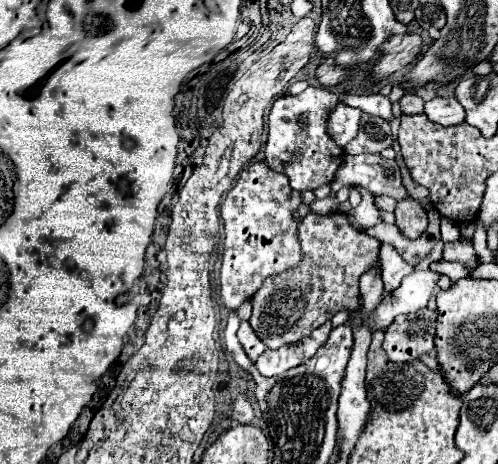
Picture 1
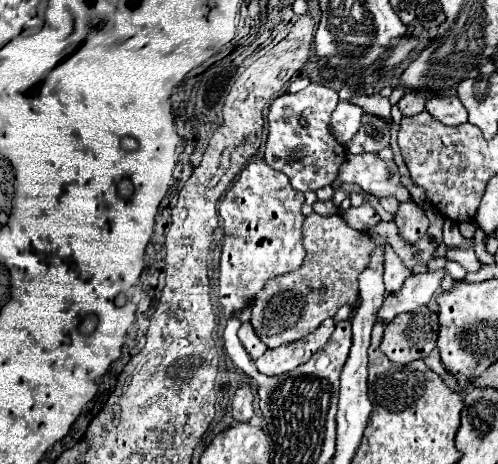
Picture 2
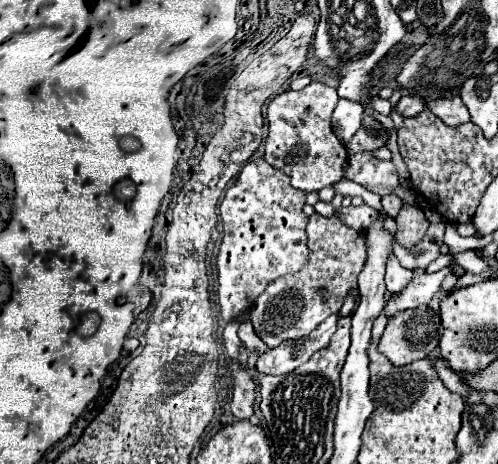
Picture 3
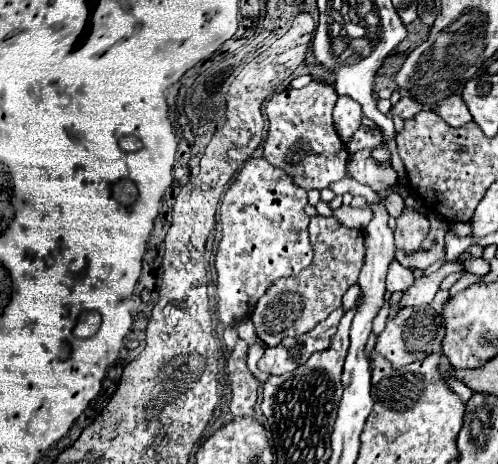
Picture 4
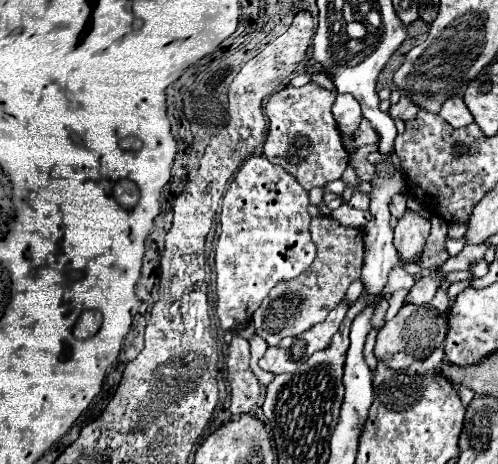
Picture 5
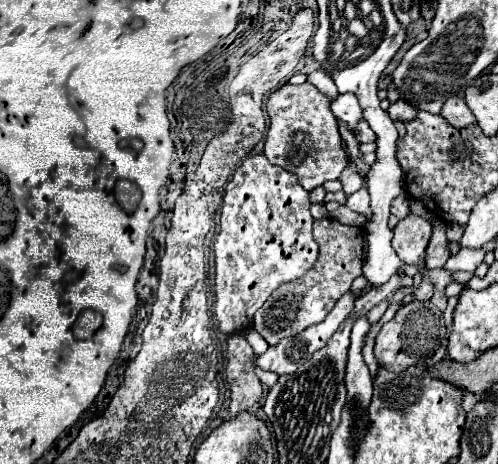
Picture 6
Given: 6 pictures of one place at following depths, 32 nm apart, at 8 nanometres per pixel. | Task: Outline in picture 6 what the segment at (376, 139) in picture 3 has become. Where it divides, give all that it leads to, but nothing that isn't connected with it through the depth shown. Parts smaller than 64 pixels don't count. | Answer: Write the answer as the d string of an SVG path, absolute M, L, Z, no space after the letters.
M360 120L360 124L354 130L354 136L356 136L356 140L360 144L364 144L364 142L376 142L376 134L372 132L372 128L368 126L366 120Z

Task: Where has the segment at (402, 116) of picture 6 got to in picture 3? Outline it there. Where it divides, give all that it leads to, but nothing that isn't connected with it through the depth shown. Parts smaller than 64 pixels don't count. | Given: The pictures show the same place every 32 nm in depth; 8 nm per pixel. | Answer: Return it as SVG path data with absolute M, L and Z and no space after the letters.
M406 94L400 98L400 102L396 104L398 112L404 116L404 118L410 118L410 116L416 116L424 110L424 100L420 100L418 96L412 96L412 94Z

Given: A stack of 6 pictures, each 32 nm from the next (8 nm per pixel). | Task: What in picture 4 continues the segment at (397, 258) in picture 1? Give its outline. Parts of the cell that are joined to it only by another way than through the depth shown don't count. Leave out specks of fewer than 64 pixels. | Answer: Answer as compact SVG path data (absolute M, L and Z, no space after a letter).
M396 260L390 264L388 268L388 274L386 274L386 291L390 294L394 292L400 292L400 290L406 290L414 280L414 274L412 270L400 266Z

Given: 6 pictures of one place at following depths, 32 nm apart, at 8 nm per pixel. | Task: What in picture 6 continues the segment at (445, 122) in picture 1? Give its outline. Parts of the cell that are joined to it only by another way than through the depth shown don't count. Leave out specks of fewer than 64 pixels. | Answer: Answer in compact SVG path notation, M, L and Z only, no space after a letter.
M450 96L444 102L440 116L444 116L454 128L464 128L464 126L470 126L476 122L474 114L470 112L470 108L466 106L466 102L460 96Z

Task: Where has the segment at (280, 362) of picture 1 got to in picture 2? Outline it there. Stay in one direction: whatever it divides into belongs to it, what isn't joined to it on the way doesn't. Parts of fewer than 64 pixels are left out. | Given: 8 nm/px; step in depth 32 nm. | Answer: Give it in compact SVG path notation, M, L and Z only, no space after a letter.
M328 318L324 320L316 332L312 332L310 336L306 336L304 340L296 340L292 344L284 344L280 348L274 350L266 350L258 360L256 360L256 368L260 374L266 376L278 376L284 372L294 370L296 366L304 364L310 360L310 356L324 348L324 344L328 342L328 338L334 332L334 320Z

